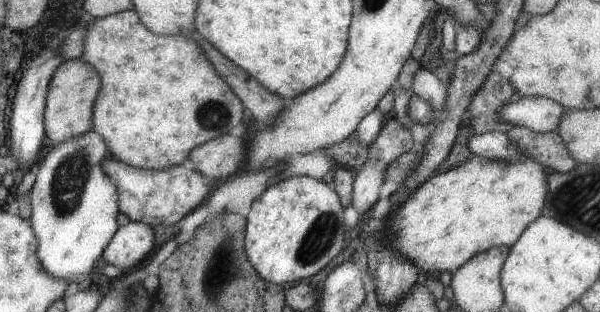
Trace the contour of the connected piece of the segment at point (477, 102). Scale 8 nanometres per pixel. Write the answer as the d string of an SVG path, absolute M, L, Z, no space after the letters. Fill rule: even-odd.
M492 70L476 92L467 112L473 132L477 135L491 131L507 133L513 126L500 117L500 108L521 98L515 87Z

